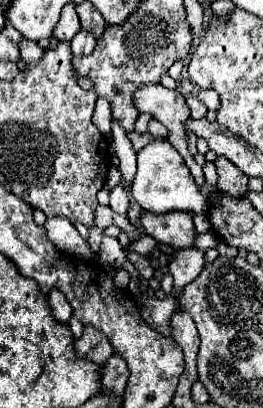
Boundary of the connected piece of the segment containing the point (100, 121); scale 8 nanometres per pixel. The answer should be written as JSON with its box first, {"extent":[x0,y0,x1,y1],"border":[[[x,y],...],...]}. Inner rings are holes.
{"extent":[92,99,112,139],"border":[[[100,99],[100,103],[96,103],[96,111],[94,111],[92,123],[98,127],[98,131],[100,131],[106,139],[110,139],[110,135],[112,135],[112,129],[110,129],[112,117],[110,117],[110,105],[108,105],[106,99]]]}

